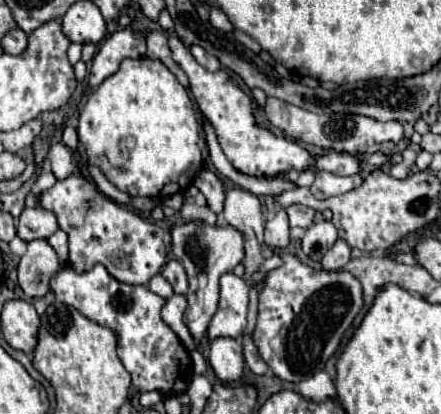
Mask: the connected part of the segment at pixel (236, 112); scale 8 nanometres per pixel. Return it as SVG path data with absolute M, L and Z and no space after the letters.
M170 37L170 49L172 49L174 61L188 75L190 91L202 115L210 119L210 123L214 125L224 155L240 173L246 173L252 177L276 177L290 169L296 169L298 173L302 173L314 167L314 159L318 155L312 155L302 143L286 139L282 133L276 133L256 121L252 99L238 87L238 83L230 77L228 71L224 71L224 67L214 73L208 71L192 57L188 47L178 37Z

